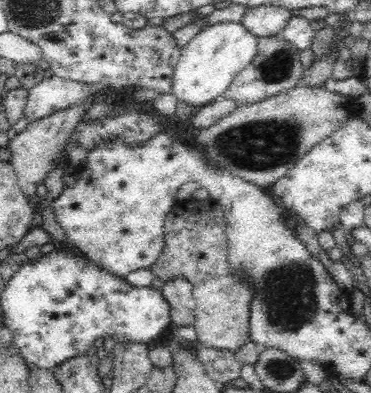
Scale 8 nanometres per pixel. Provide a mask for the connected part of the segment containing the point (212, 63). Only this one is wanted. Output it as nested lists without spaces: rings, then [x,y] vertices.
[[[220,22],[204,26],[181,51],[176,63],[170,94],[176,102],[200,108],[220,98],[233,78],[254,58],[258,39],[240,22]]]

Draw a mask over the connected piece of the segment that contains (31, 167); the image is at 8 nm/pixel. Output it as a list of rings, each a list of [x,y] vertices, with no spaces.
[[[90,94],[80,104],[74,104],[70,108],[64,108],[64,110],[56,110],[56,112],[44,116],[44,118],[30,121],[30,124],[22,132],[16,133],[16,136],[10,139],[10,143],[7,146],[11,156],[9,161],[13,164],[17,175],[17,186],[27,196],[28,201],[36,195],[36,187],[43,183],[47,174],[56,166],[58,152],[68,142],[68,136],[72,134],[76,124],[79,124],[84,111],[95,103],[95,98],[96,96]]]

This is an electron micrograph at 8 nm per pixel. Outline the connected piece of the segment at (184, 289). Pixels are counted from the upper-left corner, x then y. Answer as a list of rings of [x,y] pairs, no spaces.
[[[183,276],[166,280],[161,290],[170,305],[170,321],[178,327],[193,326],[197,302],[192,292],[192,284]]]

